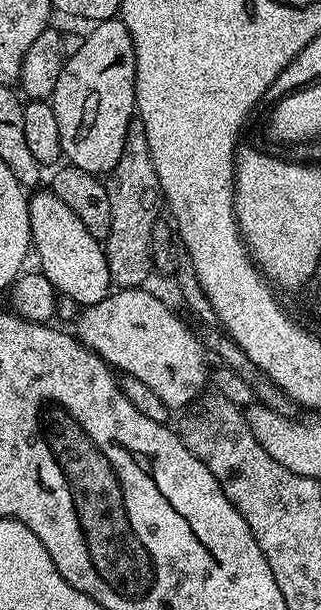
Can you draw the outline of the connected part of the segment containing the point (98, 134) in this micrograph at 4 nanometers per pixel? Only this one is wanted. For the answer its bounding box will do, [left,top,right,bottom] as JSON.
[52,18,136,177]

